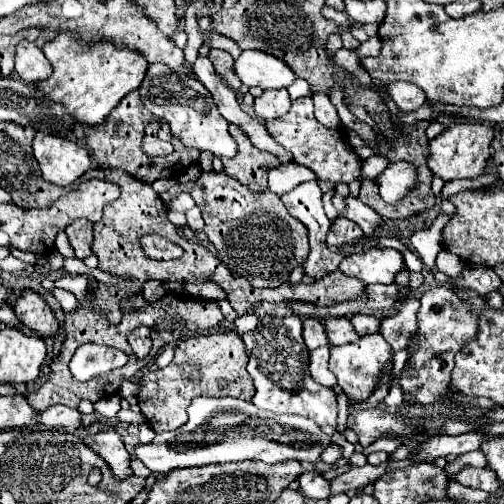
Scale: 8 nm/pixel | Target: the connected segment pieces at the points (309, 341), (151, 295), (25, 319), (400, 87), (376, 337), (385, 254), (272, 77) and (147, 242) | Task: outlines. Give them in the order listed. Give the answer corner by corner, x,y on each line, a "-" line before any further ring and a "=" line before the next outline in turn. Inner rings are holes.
304,320
304,328
302,328
302,338
308,346
308,350
314,350
318,346
328,346
330,342
326,340
326,332
320,326
320,320
=
149,280
145,282
142,291
143,298
150,304
160,300
165,295
162,284
163,282
159,280
=
26,290
14,304
14,312
22,326
30,328
42,338
52,338
58,332
58,322
50,306
32,290
=
394,82
386,90
400,110
414,110
426,102
424,92
416,84
410,84
410,82
=
380,332
366,334
358,342
330,346
330,370
338,378
338,386
346,392
350,400
368,400
374,388
380,384
382,368
392,360
392,348
382,338
=
368,250
366,254
352,254
338,266
346,276
360,278
364,284
390,284
396,272
404,266
404,258
398,250
=
244,50
234,62
234,74
244,86
258,86
262,90
288,88
296,80
282,60
258,50
=
158,234
142,236
140,246
142,246
144,254
148,258
154,258
154,260
174,260
174,258
180,258
184,254
184,250
178,244
166,240
164,236
158,236

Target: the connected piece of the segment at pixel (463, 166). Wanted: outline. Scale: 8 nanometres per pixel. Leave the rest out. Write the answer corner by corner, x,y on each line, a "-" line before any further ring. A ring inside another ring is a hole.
456,124
446,128
440,136
430,140
430,154
428,154
428,168
432,174
440,176
444,182
456,180
456,178
478,178
484,174
486,162
490,158
490,142
494,138
494,130
488,124

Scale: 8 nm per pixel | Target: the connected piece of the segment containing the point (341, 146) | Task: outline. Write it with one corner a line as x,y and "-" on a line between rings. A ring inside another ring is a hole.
310,96
294,100
292,108
284,116
268,120
266,130
274,136
274,140
278,140
286,150
290,150
294,154
294,160
298,164
314,170
318,178
332,180
332,182
346,182
346,184
360,178
360,166
362,166
360,158
348,146
348,140
342,134
342,130
338,130
338,132
326,130
314,118
314,104
312,104

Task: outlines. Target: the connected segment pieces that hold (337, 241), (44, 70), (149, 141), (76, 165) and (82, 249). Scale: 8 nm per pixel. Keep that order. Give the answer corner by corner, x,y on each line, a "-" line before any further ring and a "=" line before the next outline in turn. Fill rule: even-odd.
338,216
332,220
332,226
326,234
326,244
330,248
336,248
336,246
344,246
348,242
358,242
358,240
364,240
364,232
358,228
358,224
=
24,40
16,46
16,72
26,84
36,84
52,74
52,66
36,44
=
150,120
150,124
146,126
142,148
148,156
168,156
174,150
171,143
158,140
158,136
156,136
158,128
160,128
160,120
=
38,132
32,146
44,180
56,186
68,186
76,182
92,164
84,146
62,136
=
76,220
74,224
70,224
70,228
66,228
68,240
74,248
76,258
84,260
86,256
92,254
90,244
92,244
92,224
86,224
86,220

